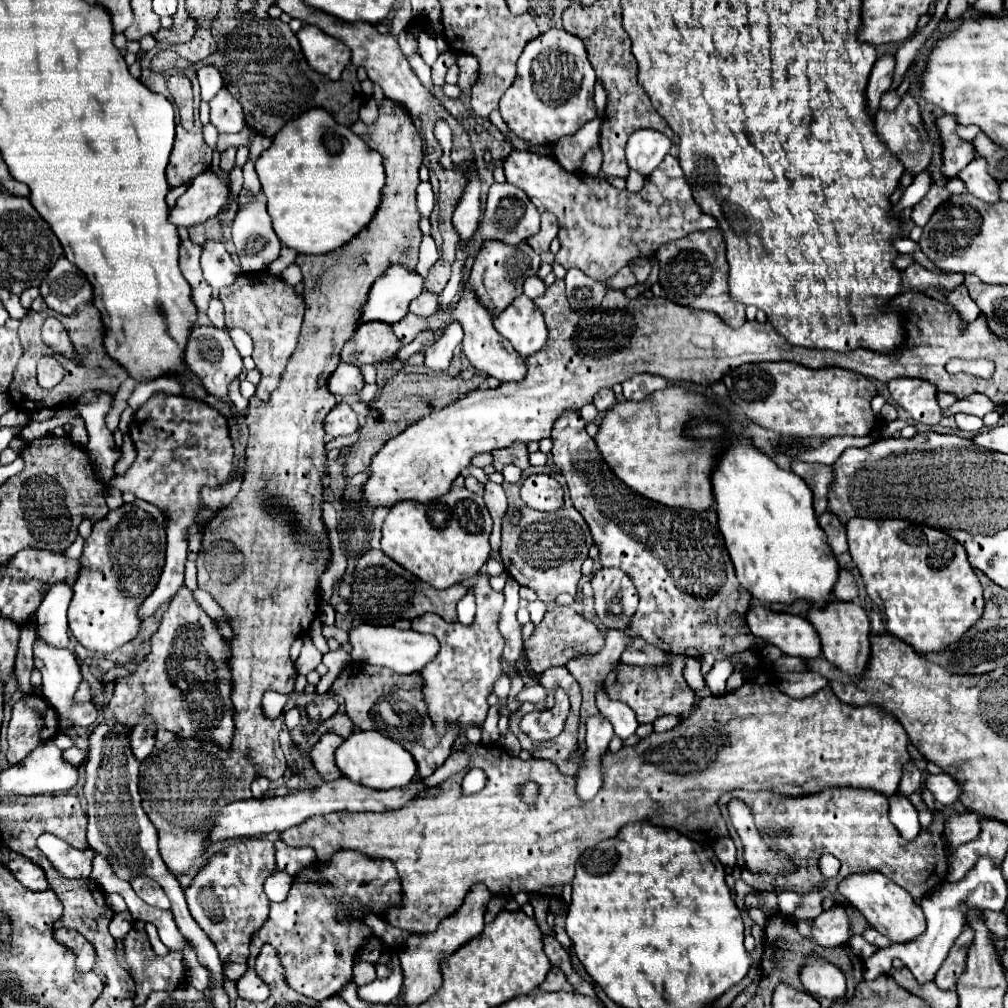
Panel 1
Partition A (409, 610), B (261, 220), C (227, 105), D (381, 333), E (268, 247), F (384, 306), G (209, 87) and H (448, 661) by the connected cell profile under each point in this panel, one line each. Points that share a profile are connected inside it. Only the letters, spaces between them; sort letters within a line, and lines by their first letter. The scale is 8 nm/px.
A
B E
C
D
F
G
H

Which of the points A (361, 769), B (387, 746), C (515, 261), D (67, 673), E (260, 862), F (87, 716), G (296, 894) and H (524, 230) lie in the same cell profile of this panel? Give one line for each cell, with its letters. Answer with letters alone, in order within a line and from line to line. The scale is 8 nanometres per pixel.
A B
C
D F
E
G
H

